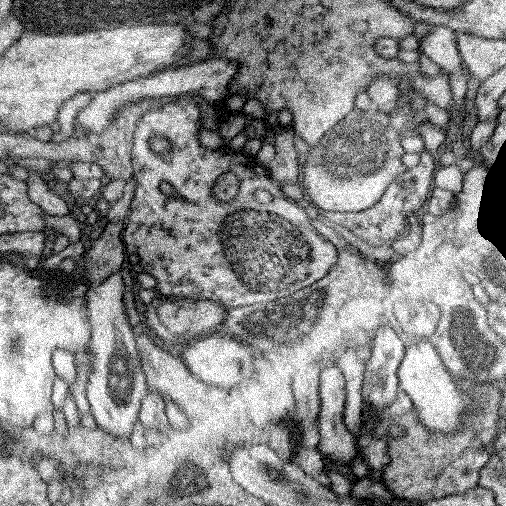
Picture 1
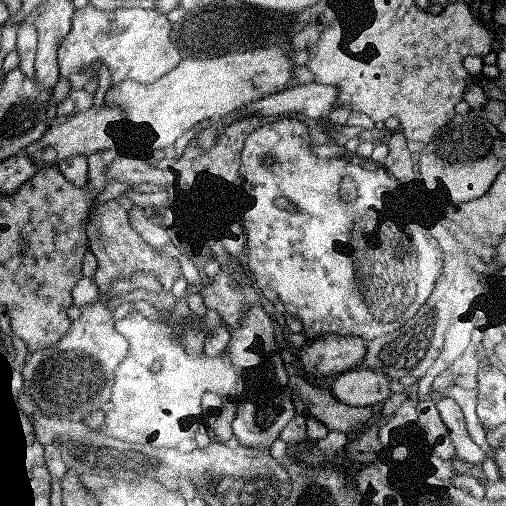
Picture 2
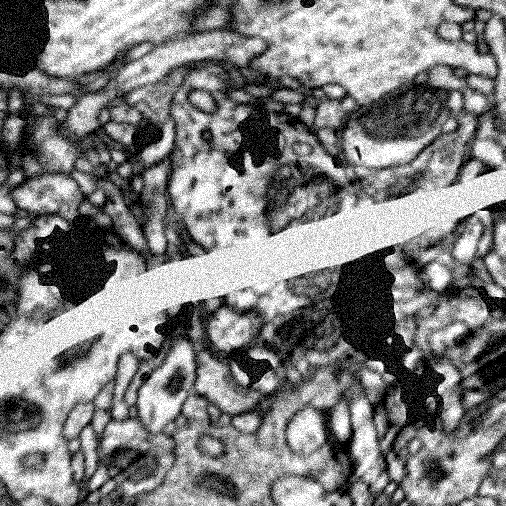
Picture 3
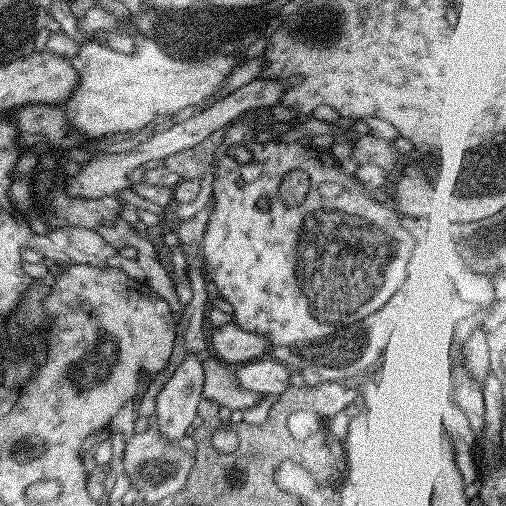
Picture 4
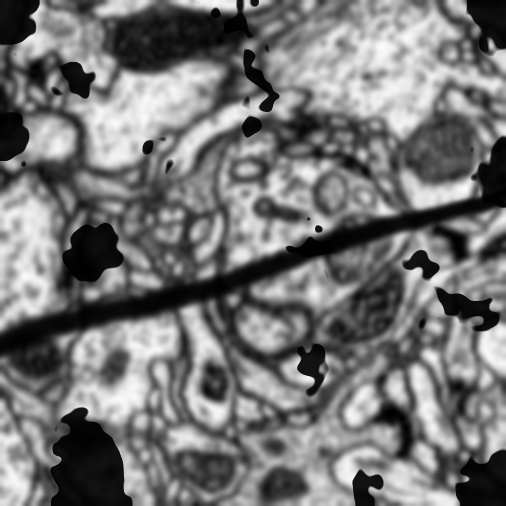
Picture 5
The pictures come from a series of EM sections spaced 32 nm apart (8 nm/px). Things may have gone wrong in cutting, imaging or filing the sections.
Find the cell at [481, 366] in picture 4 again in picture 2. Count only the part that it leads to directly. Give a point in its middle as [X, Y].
[463, 373]

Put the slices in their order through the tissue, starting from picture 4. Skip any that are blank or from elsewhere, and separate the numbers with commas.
4, 3, 5, 1, 2

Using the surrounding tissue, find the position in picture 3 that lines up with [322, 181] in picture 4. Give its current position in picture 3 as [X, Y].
[294, 143]

